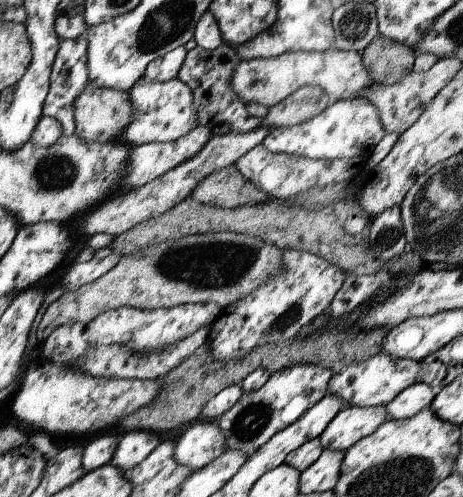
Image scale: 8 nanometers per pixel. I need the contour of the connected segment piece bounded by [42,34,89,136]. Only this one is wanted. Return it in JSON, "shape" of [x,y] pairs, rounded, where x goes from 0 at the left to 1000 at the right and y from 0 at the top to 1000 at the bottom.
{"shape":[[[177,68],[173,74],[160,78],[134,78],[110,139],[106,185],[93,211],[91,231],[119,235],[130,245],[140,274],[153,274],[162,266],[158,203],[192,169],[188,137],[190,93],[192,87],[186,68]]]}

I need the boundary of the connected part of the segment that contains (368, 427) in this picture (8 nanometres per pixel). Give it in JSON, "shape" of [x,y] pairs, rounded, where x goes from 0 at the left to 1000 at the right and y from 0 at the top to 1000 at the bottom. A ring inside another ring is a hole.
{"shape":[[[745,817],[691,873],[691,889],[700,903],[752,905],[773,885],[808,873],[842,841],[832,817]]]}

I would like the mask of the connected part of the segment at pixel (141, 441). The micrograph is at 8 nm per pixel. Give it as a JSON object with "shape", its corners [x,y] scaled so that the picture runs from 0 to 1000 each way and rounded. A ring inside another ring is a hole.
{"shape":[[[276,867],[255,889],[238,936],[279,946],[313,926],[346,895],[341,873],[322,867]]]}

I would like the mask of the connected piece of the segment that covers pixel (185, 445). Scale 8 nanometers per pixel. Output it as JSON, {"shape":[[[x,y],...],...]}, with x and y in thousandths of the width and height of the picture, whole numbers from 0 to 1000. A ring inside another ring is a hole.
{"shape":[[[419,847],[378,893],[376,926],[415,948],[449,938],[492,903],[486,871],[460,847]]]}

